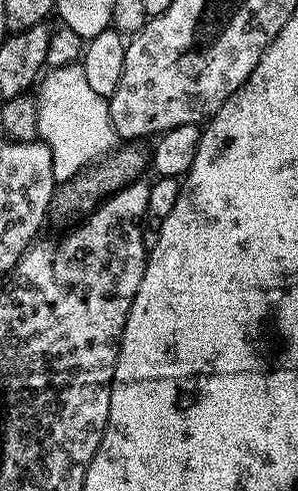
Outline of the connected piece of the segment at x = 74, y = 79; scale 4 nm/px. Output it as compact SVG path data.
M80 64L54 66L44 74L41 87L39 82L35 90L35 134L51 152L54 179L64 184L90 162L110 153L119 139L111 124L107 98L91 88Z

